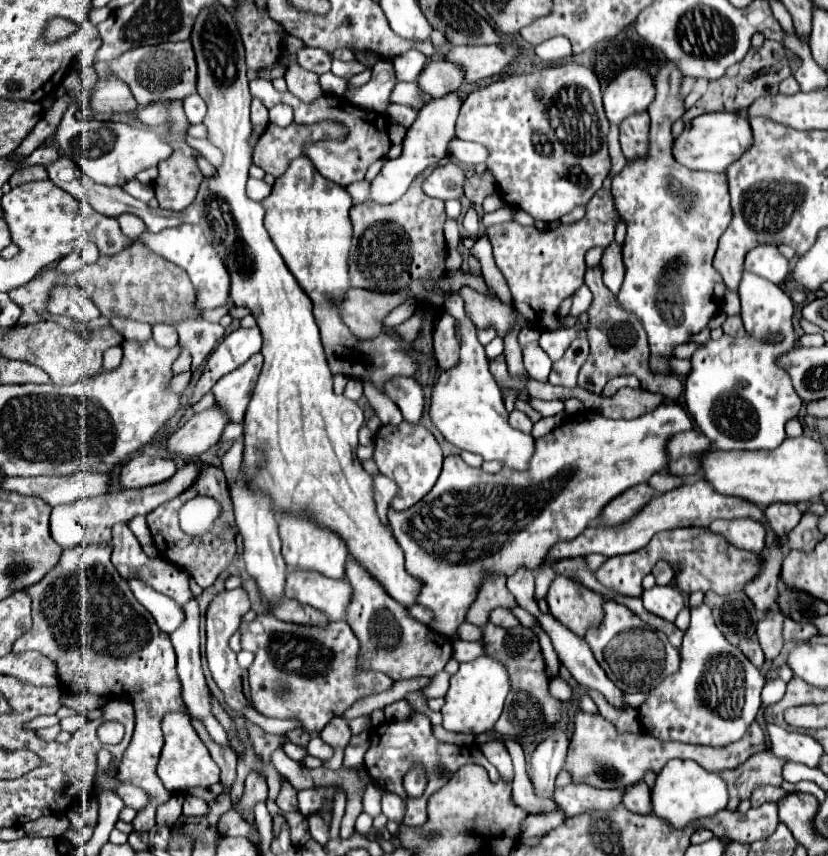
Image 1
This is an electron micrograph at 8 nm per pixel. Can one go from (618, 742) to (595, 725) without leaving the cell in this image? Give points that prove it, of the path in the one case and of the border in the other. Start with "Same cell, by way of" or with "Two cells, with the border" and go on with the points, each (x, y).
Same cell, by way of (606, 748)

